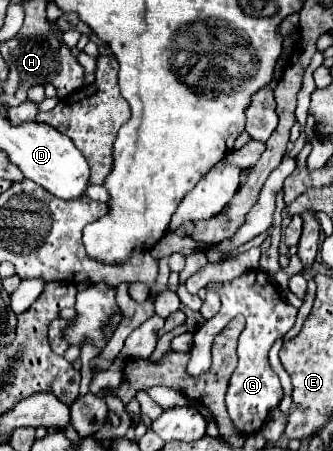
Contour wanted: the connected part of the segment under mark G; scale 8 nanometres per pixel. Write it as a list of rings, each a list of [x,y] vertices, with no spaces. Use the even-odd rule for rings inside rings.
[[[249,271],[249,273],[243,273],[241,277],[237,277],[231,283],[209,285],[207,289],[213,289],[213,287],[219,291],[223,305],[213,319],[205,321],[205,325],[195,331],[195,343],[193,343],[193,349],[191,349],[191,359],[187,363],[187,373],[197,377],[197,375],[203,375],[211,367],[213,337],[219,331],[223,331],[225,325],[233,317],[237,317],[237,313],[243,315],[247,325],[245,325],[245,331],[239,337],[239,353],[237,353],[239,363],[237,363],[237,369],[231,375],[225,405],[227,405],[227,413],[229,413],[229,417],[231,417],[231,421],[233,421],[233,425],[239,433],[243,433],[243,435],[257,433],[265,425],[269,413],[279,407],[281,397],[283,397],[279,377],[271,369],[267,353],[269,353],[271,345],[275,343],[275,339],[285,335],[295,325],[297,309],[293,305],[285,303],[277,285],[273,283],[273,279],[263,271]]]

